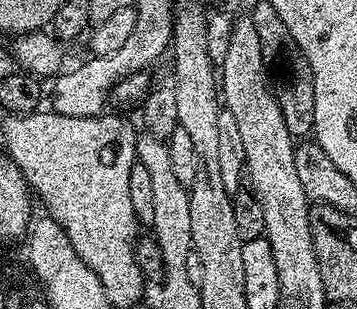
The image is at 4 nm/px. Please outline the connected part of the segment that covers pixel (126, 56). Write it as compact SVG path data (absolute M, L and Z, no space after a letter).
M138 16L135 18L135 30L131 30L131 38L123 42L120 50L114 50L112 54L102 56L90 55L86 64L73 68L69 73L58 75L52 81L53 104L52 111L67 116L100 116L105 104L105 96L112 93L113 88L119 81L132 73L146 69L156 56L165 56L167 49L162 46L159 40L153 38L153 32L147 24L143 24Z

